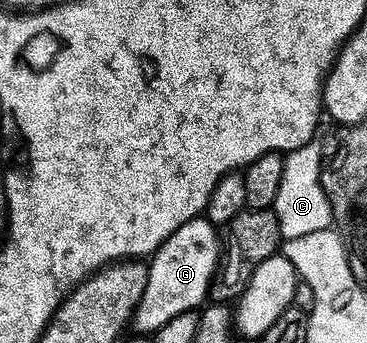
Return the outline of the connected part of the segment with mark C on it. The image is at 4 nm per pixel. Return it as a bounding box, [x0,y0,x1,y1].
[274,139,333,240]

